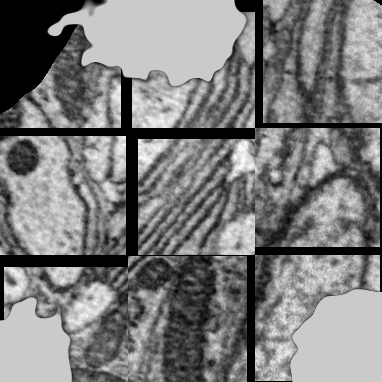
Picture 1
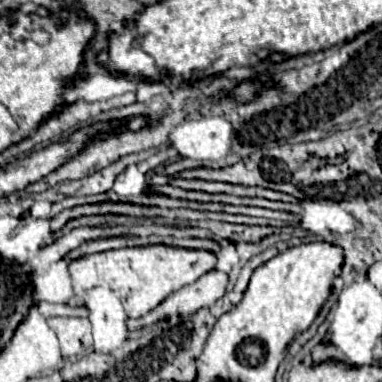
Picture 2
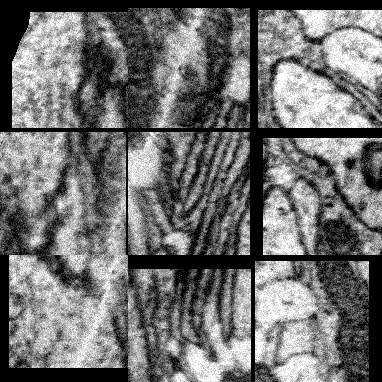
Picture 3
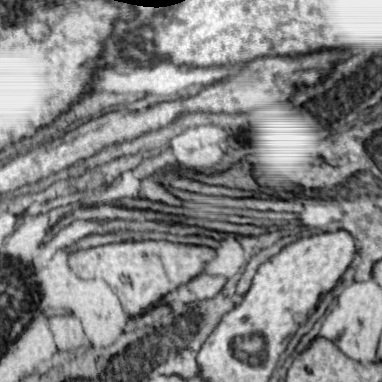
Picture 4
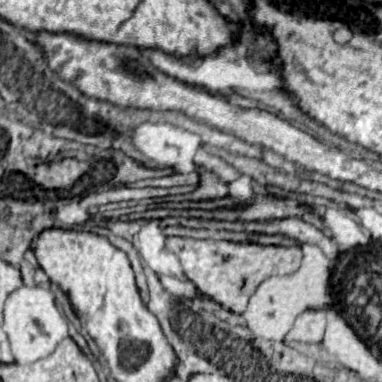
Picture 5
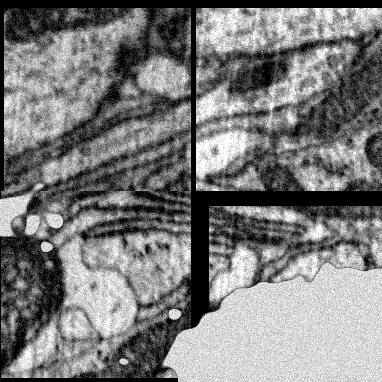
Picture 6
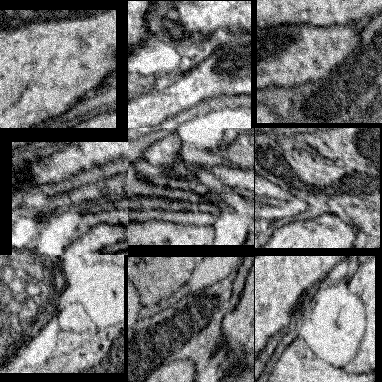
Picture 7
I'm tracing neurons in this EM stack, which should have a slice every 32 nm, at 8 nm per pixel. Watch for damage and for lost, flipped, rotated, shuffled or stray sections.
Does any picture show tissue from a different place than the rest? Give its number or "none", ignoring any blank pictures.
none

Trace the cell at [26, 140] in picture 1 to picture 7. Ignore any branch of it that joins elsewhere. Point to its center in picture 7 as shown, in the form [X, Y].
[271, 286]

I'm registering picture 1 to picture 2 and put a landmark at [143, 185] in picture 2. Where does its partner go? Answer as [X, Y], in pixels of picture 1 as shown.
[233, 166]

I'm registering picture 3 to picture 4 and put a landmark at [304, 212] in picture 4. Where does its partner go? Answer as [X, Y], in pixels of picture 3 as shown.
[233, 100]

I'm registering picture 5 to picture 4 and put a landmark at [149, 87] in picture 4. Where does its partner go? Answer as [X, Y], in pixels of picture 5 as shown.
[236, 85]

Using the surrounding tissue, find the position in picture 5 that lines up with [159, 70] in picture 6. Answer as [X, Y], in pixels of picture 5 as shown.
[231, 61]

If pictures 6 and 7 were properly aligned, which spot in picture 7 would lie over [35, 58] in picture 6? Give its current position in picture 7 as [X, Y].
[21, 48]

